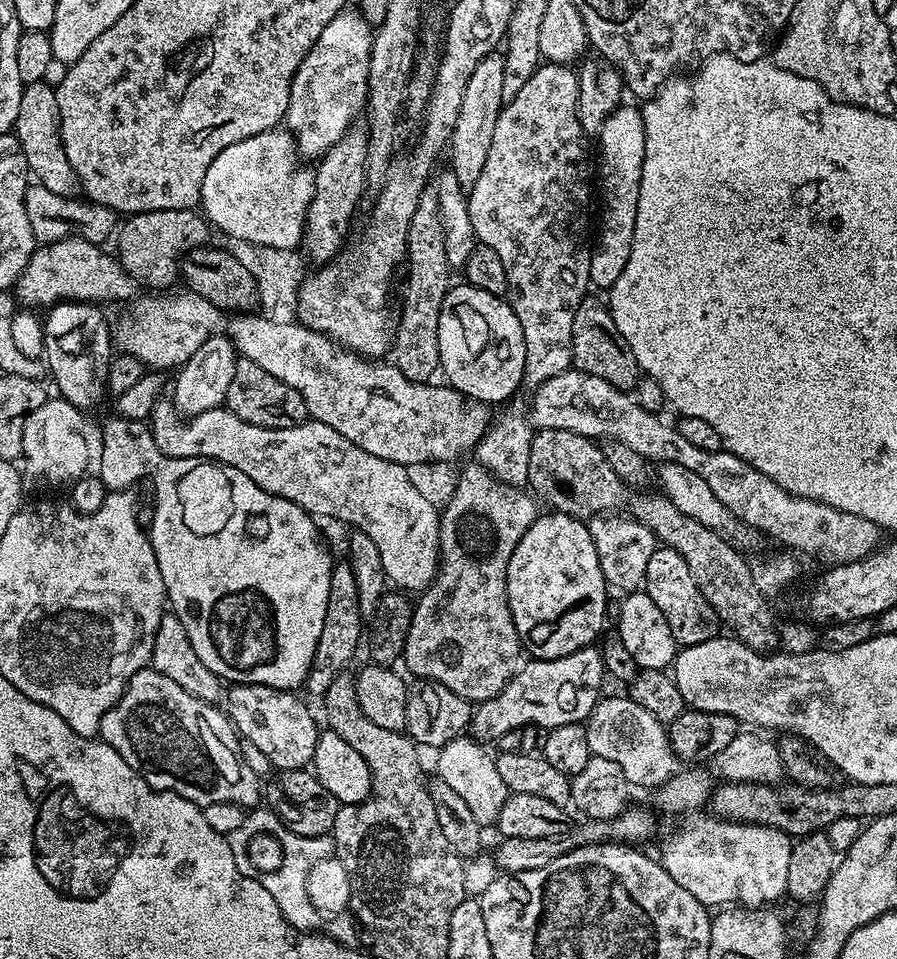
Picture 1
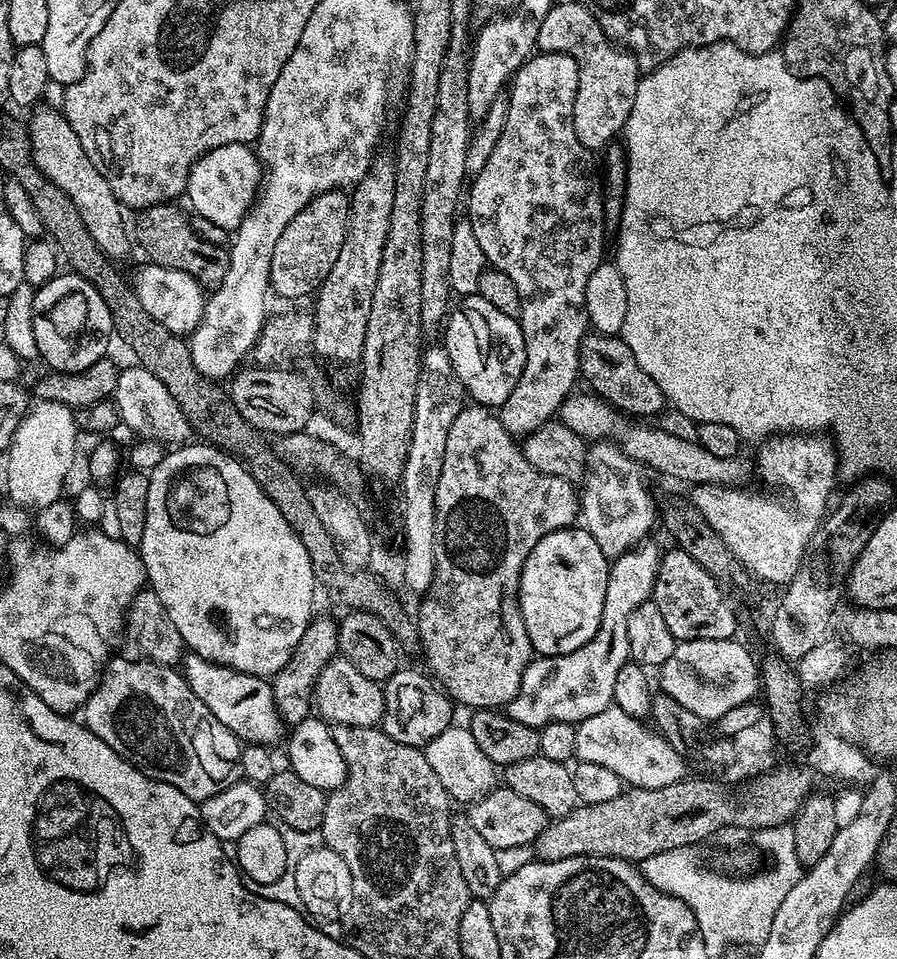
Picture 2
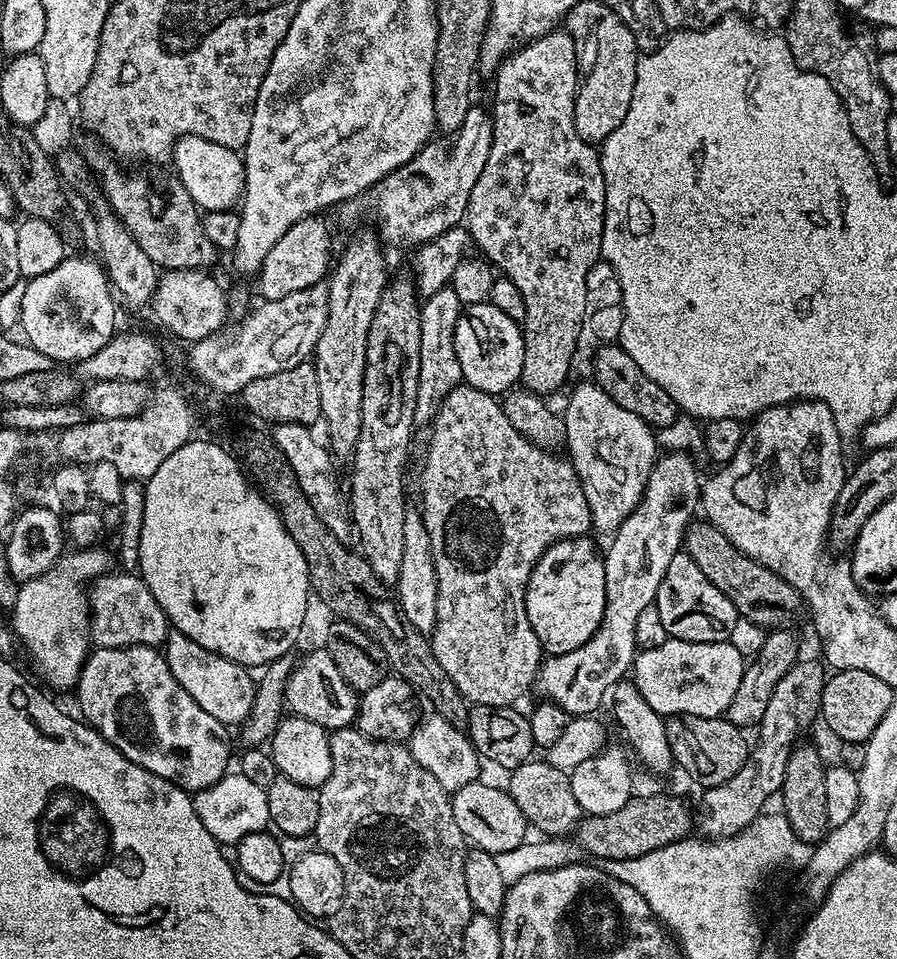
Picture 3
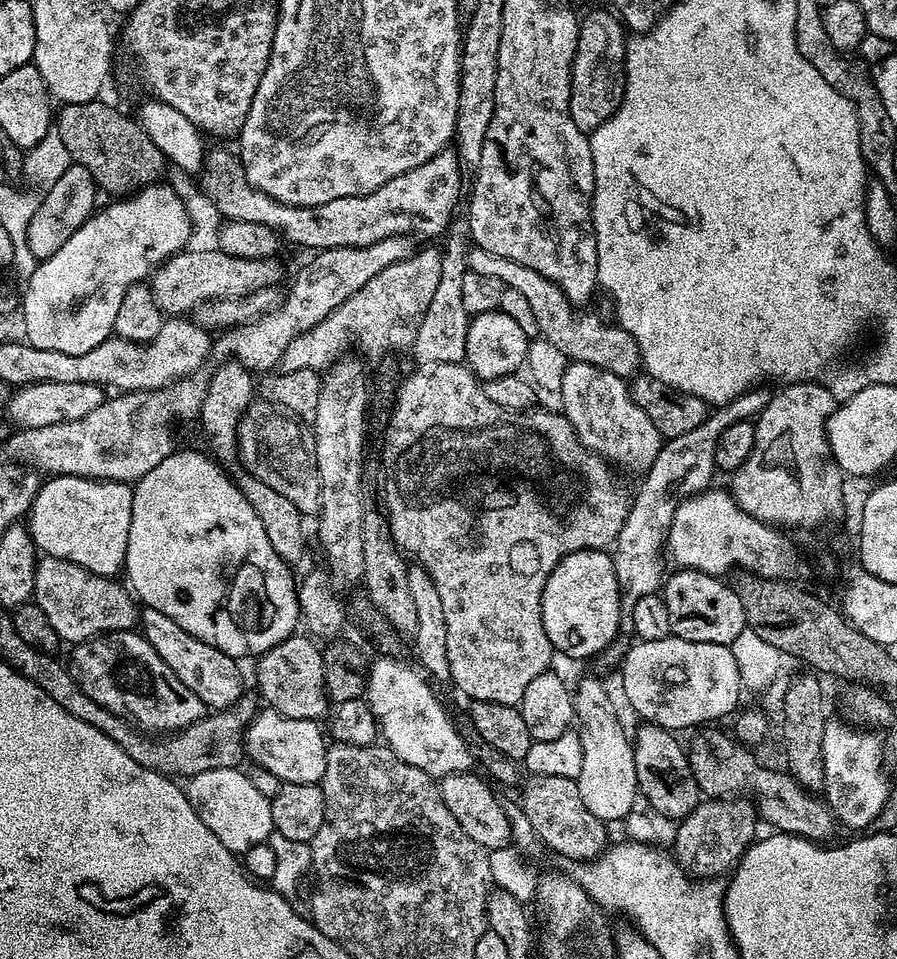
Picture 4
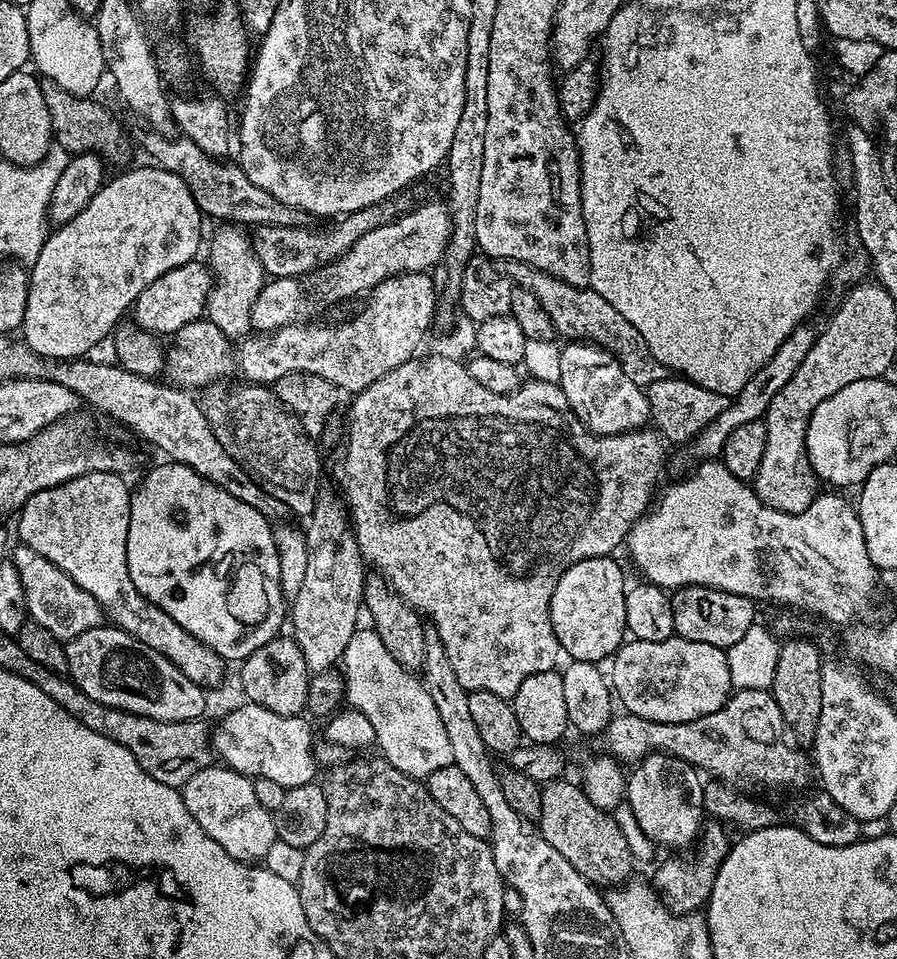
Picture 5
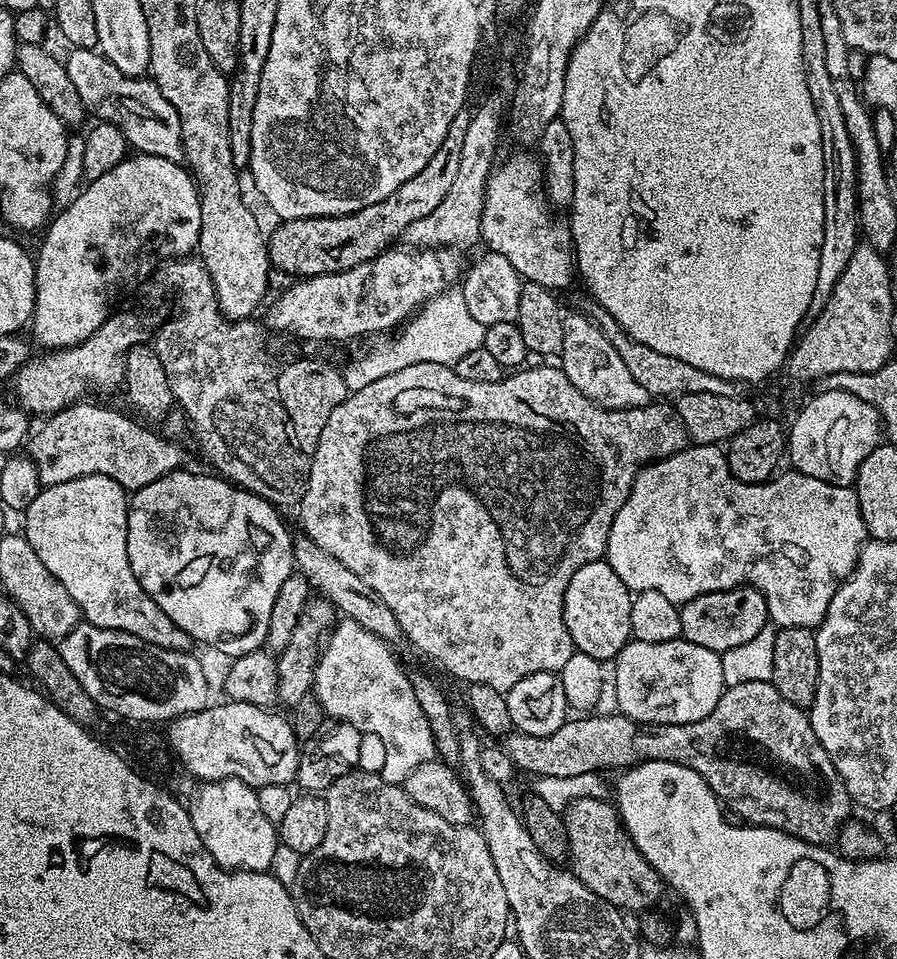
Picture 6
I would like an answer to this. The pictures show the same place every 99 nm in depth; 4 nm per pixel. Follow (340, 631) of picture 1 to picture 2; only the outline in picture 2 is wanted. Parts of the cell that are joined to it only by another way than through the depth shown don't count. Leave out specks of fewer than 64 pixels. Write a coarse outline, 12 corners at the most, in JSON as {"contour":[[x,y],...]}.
{"contour":[[313,619],[270,680],[285,725],[309,719],[318,674],[337,659],[337,621]]}

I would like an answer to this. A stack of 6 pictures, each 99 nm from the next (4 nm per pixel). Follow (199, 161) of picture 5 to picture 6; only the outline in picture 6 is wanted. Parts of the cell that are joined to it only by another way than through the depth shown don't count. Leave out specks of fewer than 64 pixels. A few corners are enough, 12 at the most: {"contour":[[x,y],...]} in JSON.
{"contour":[[98,50],[63,61],[97,121],[137,153],[185,163],[178,110],[155,80]]}

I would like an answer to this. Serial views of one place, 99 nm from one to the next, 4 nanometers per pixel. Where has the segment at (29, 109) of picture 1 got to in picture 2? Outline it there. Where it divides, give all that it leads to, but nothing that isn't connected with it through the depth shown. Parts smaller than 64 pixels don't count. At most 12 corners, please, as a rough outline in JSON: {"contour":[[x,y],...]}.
{"contour":[[47,106],[26,120],[32,161],[80,211],[113,262],[128,252],[125,209]]}

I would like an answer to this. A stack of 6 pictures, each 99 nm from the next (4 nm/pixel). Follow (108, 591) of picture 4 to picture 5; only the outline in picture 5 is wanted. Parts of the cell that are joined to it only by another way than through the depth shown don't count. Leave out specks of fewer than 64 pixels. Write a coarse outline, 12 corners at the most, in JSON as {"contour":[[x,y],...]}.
{"contour":[[29,544],[10,561],[28,615],[62,641],[105,623],[99,602]]}

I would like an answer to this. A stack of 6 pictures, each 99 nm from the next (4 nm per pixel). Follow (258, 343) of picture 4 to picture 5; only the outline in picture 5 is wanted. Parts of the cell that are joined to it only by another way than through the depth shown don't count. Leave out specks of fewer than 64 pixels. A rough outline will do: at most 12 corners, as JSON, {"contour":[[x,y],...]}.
{"contour":[[447,203],[362,234],[311,280],[326,303],[428,272],[452,235]]}

